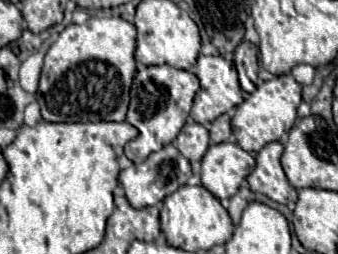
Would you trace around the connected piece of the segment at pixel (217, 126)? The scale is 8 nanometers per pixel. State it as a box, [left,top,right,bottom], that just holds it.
[211,115,233,143]

